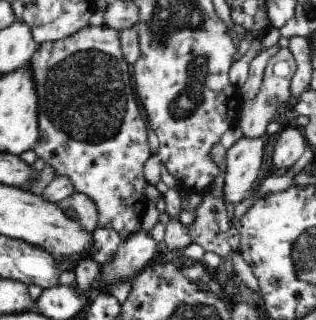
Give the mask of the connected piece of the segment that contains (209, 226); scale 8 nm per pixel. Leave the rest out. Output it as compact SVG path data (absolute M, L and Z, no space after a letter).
M214 180L204 192L204 202L196 213L194 226L188 227L188 233L192 236L192 243L202 246L205 251L212 251L222 258L227 257L232 252L232 246L228 242L228 230L230 230L231 210L228 204L211 194Z

